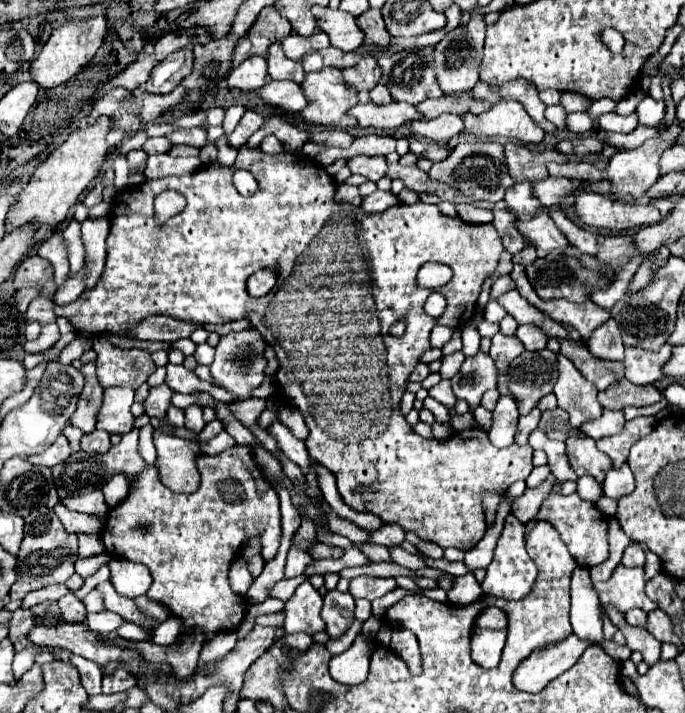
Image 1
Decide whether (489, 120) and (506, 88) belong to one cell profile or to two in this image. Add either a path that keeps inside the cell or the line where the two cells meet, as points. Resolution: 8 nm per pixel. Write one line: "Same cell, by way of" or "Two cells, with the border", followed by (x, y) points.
Two cells, with the border (501, 99), (521, 103), (526, 113), (530, 115), (534, 123), (537, 123), (545, 133)

